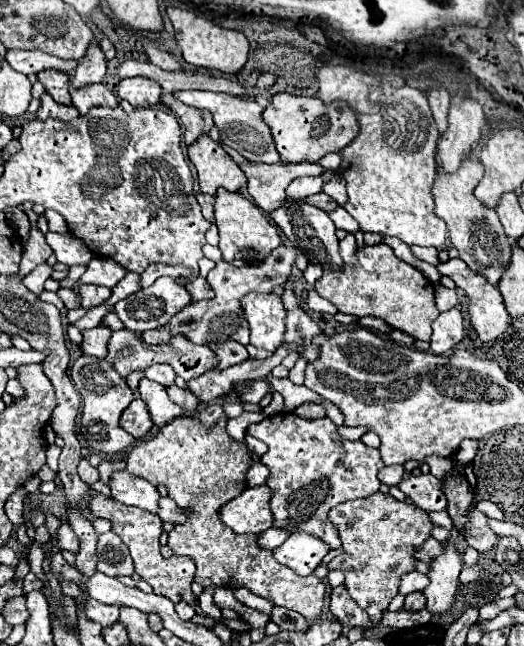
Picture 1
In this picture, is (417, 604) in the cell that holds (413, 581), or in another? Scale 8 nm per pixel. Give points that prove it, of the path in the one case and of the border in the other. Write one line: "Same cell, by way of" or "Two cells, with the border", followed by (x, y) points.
Two cells, with the border (405, 596), (408, 596), (413, 592), (423, 591)

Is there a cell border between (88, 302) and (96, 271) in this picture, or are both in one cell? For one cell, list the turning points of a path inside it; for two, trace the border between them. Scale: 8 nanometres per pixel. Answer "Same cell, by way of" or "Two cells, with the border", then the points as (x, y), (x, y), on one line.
Two cells, with the border (77, 286), (81, 284), (96, 284), (99, 286), (105, 286), (106, 288), (109, 288), (111, 290)

